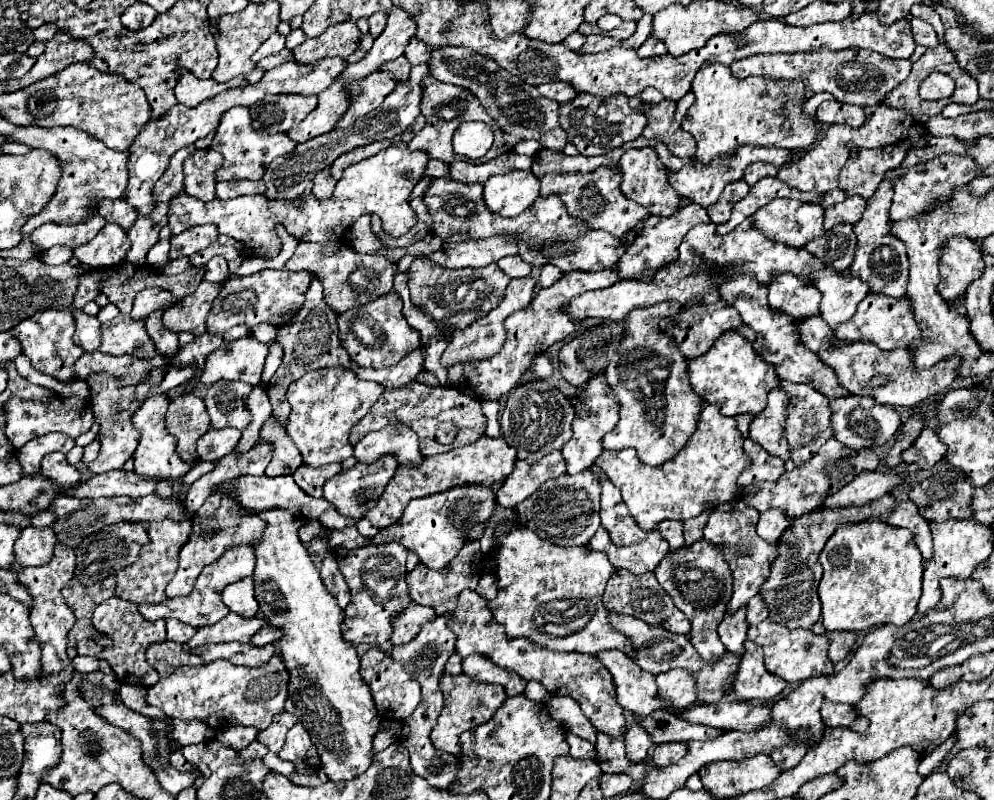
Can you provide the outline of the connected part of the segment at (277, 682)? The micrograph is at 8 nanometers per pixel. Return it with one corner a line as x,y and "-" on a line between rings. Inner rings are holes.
278,654
260,668
236,666
228,660
214,660
196,668
184,666
168,678
160,678
156,686
150,686
146,700
178,720
198,718
218,730
230,726
254,726
264,730
276,714
284,712
290,682
288,668
284,666
282,656

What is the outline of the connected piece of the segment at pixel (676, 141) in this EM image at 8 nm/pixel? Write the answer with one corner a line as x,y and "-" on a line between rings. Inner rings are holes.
668,100
648,108
648,126
644,128
644,138
654,138
666,144
668,150
678,158
694,158
696,140
692,140
692,136
688,136
688,132
684,132
680,124
676,124
674,110
676,102

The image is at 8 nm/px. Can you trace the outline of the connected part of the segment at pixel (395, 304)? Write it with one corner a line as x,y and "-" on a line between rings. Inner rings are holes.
396,290
362,304
358,308
346,310
338,316
338,338
350,358
362,368
384,368
398,364
408,352
420,346
420,334
402,316
402,298

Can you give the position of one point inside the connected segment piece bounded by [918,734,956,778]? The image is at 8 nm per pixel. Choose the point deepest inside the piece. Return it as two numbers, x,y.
938,757

